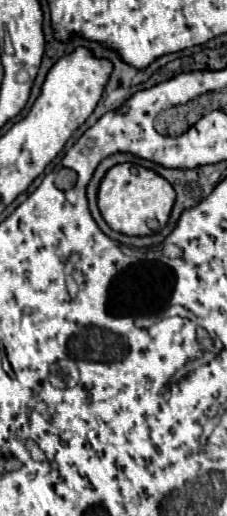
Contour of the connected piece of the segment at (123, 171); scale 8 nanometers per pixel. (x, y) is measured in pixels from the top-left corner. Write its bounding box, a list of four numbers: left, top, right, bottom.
[97,163,175,237]

